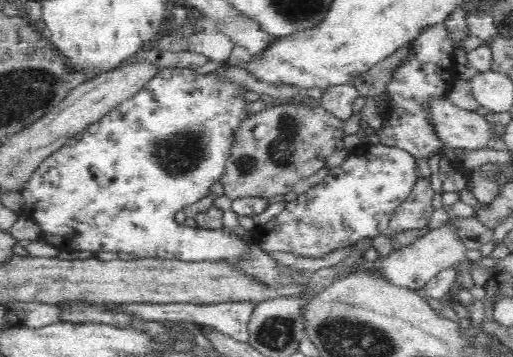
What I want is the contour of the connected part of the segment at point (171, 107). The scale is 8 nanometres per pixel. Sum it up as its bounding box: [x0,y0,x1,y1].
[21,65,255,262]

